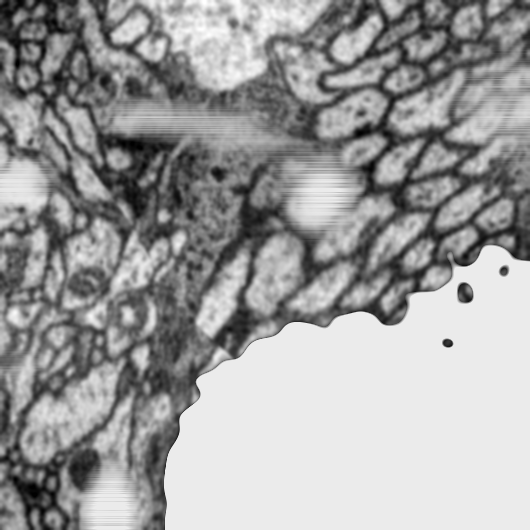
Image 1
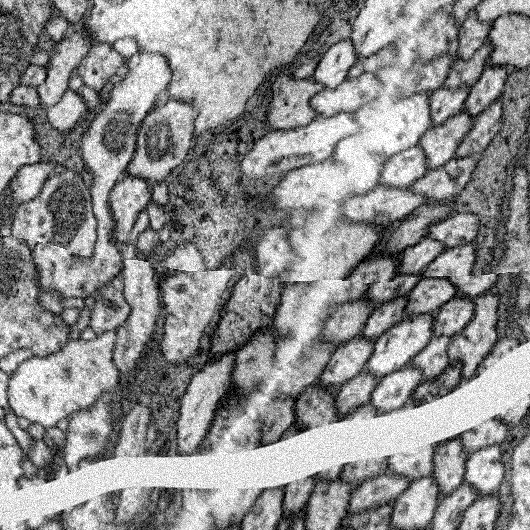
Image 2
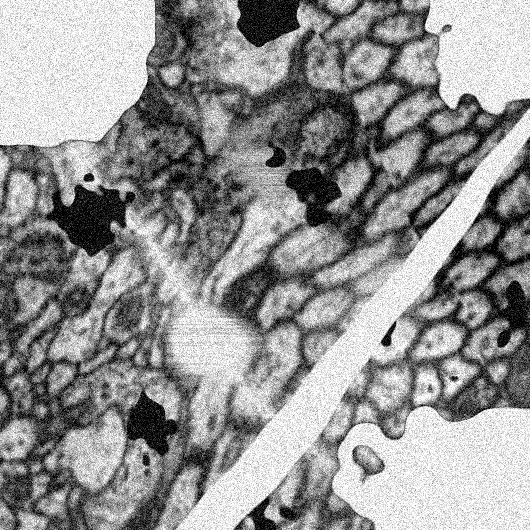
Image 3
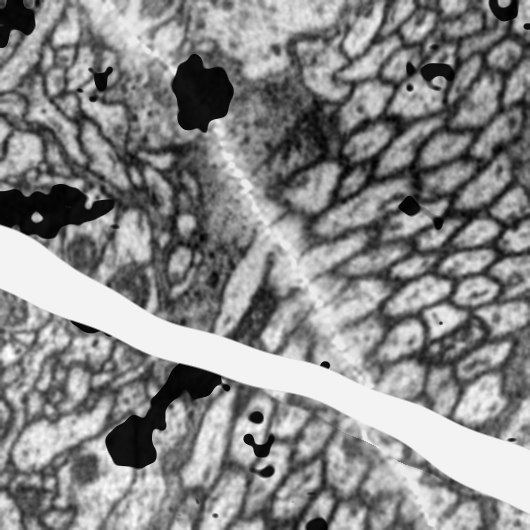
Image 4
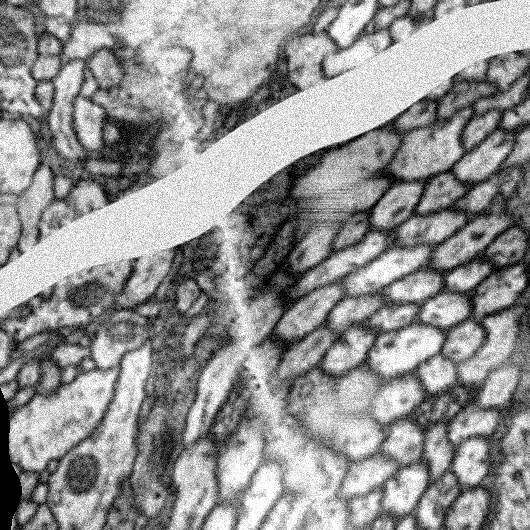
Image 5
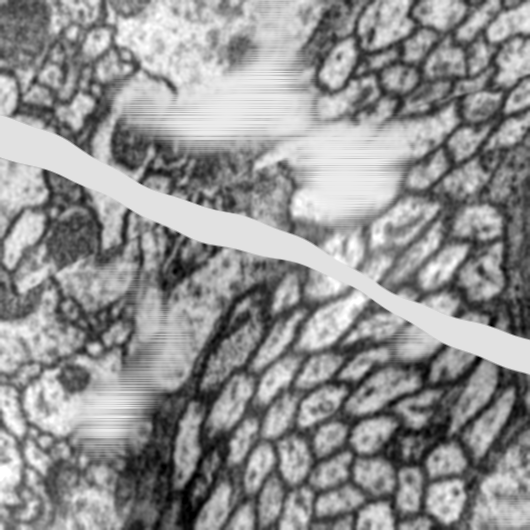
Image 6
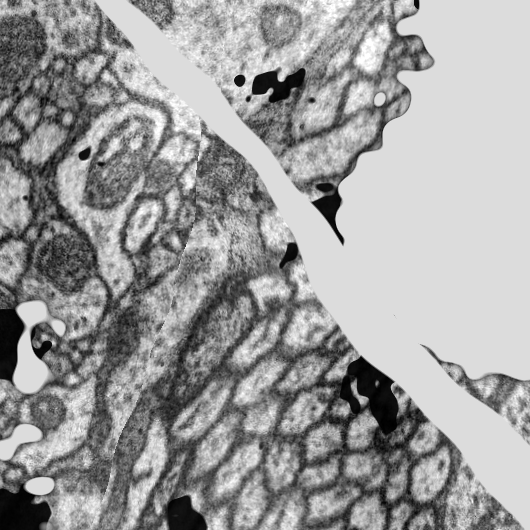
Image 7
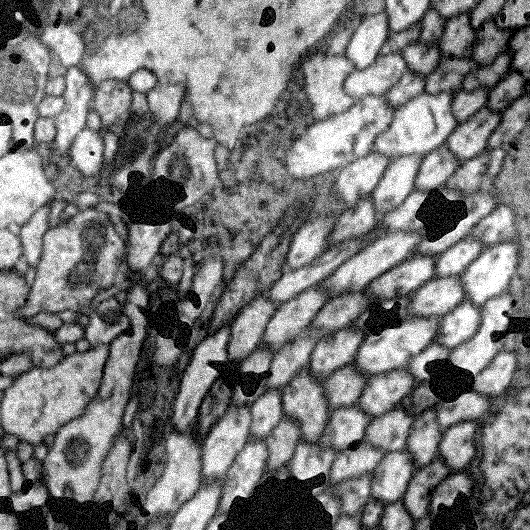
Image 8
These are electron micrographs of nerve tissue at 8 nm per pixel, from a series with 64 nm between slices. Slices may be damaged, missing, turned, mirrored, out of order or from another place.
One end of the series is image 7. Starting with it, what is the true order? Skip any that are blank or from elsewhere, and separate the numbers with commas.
7, 6, 2, 8, 5, 1, 4, 3

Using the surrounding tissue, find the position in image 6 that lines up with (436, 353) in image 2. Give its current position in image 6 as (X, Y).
(433, 395)

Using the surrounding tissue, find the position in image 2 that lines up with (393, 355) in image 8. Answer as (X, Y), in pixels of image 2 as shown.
(408, 345)

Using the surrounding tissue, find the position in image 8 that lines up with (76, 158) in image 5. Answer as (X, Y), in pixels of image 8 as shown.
(81, 191)

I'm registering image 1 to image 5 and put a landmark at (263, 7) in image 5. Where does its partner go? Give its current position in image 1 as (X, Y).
(244, 5)

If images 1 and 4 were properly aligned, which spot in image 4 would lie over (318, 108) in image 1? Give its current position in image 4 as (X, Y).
(322, 109)

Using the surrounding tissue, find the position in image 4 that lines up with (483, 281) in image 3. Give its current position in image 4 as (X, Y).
(497, 264)

